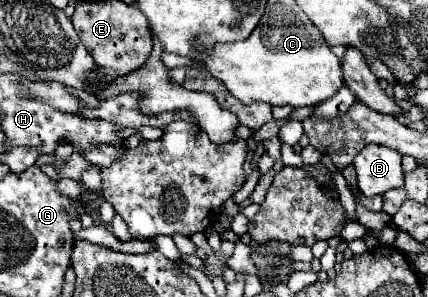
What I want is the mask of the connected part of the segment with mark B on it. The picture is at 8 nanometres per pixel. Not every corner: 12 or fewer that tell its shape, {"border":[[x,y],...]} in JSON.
{"border":[[371,144],[353,160],[365,196],[403,186],[401,154]]}

